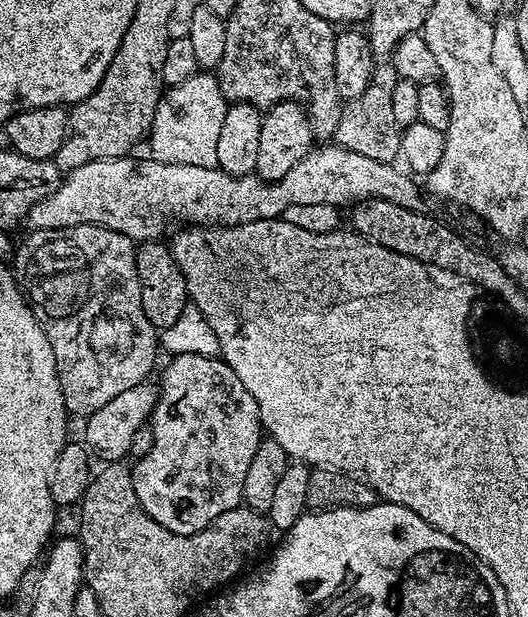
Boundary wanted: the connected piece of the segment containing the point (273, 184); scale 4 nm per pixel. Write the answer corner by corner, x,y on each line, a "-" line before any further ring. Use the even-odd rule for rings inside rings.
330,146
316,147
285,178
280,180
264,180
258,174
250,176
231,176
220,167
193,166
183,164
166,164
150,158
134,160
134,155
118,156
112,160
90,160
79,168
70,169
69,175
59,188
46,199
34,205
31,213
25,218
32,229
68,228
78,224
96,224
114,232
125,234
136,242
155,242
160,239
163,224
171,224
180,220
183,226
230,226
248,224
258,220
278,220
289,210
289,206
321,206
334,204
344,206
350,200
388,200
397,202
397,206
419,208
419,188
410,180
402,167
394,168
394,163
377,158
367,158
349,148

